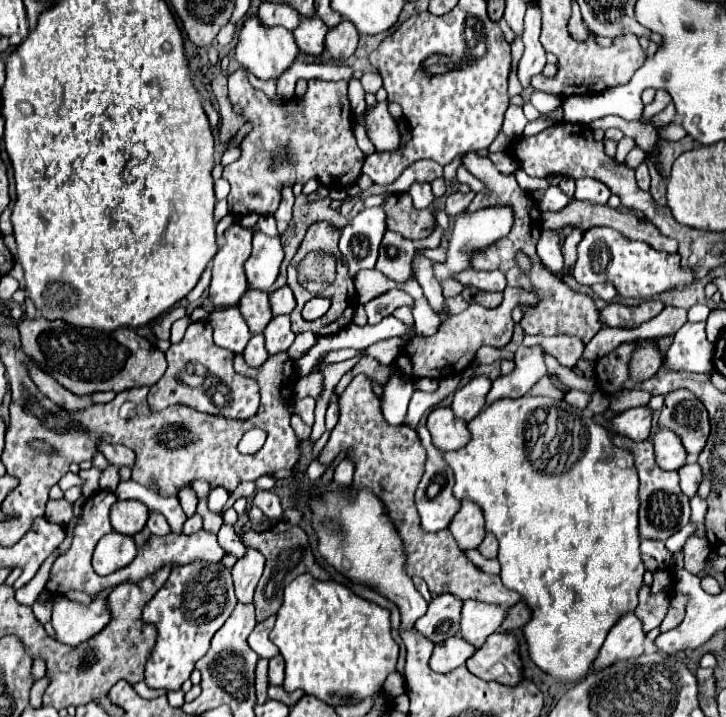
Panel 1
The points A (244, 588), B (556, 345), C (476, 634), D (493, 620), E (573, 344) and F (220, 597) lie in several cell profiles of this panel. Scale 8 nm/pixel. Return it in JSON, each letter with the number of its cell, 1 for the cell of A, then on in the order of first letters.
{"A":1,"B":2,"C":3,"D":3,"E":2,"F":4}

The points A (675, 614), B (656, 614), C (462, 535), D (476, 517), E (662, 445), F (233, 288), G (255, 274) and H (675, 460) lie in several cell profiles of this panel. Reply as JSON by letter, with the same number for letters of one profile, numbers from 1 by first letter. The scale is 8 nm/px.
{"A":1,"B":2,"C":3,"D":3,"E":4,"F":5,"G":6,"H":4}

